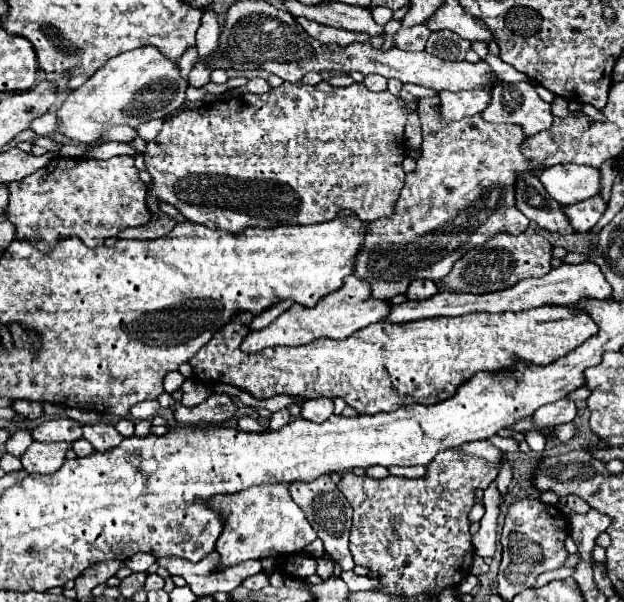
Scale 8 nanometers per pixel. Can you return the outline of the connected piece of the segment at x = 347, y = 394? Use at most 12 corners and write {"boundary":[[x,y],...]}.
{"boundary":[[586,311],[380,321],[240,351],[238,315],[190,359],[256,399],[358,413],[444,401],[478,371],[554,363]]}

